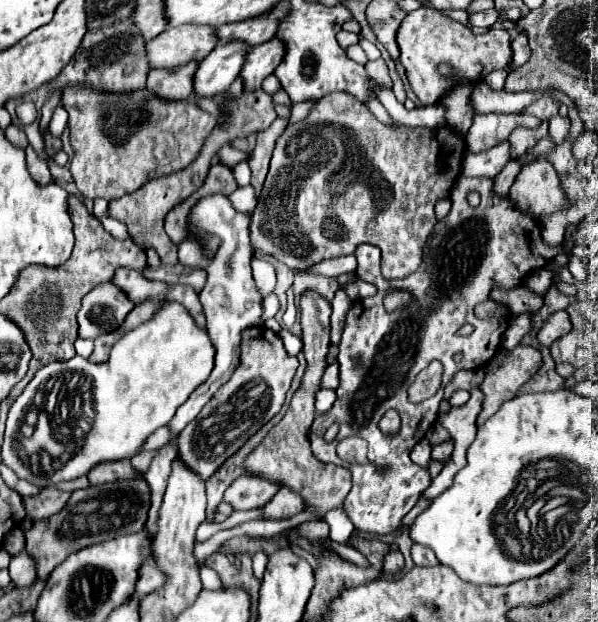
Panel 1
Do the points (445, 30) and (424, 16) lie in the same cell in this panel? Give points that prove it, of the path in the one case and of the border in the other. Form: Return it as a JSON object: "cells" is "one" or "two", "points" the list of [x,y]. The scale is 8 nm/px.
{"cells":"one","points":[[435,20]]}

